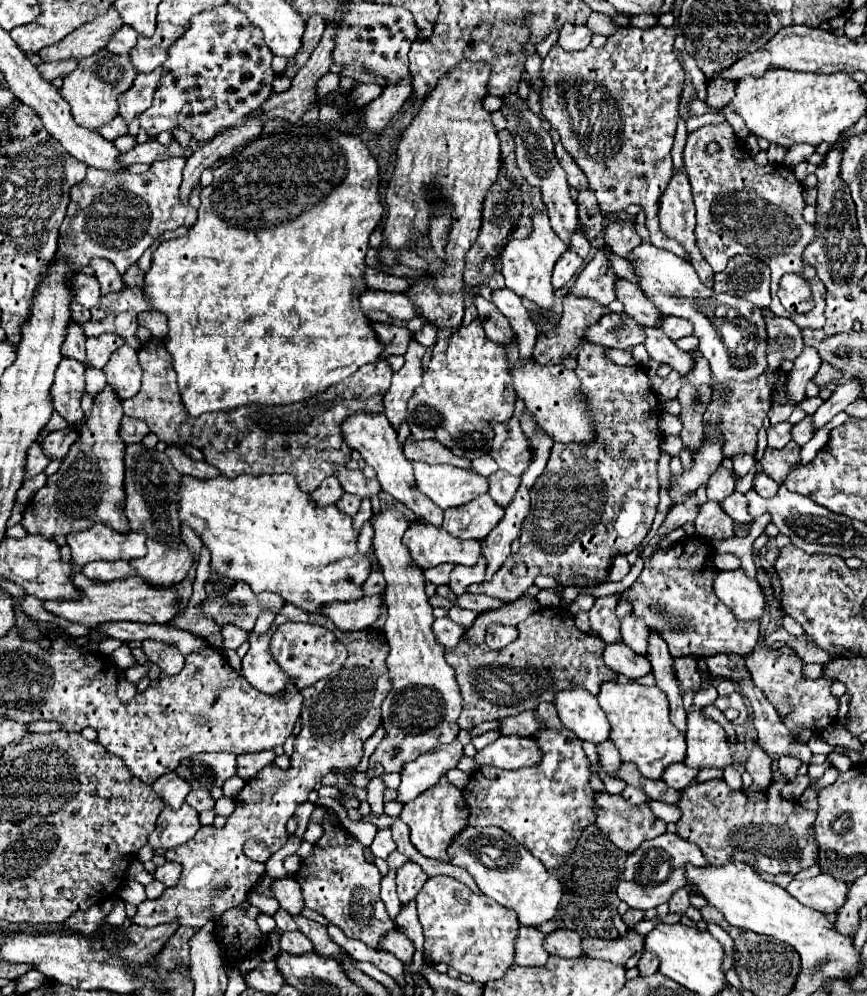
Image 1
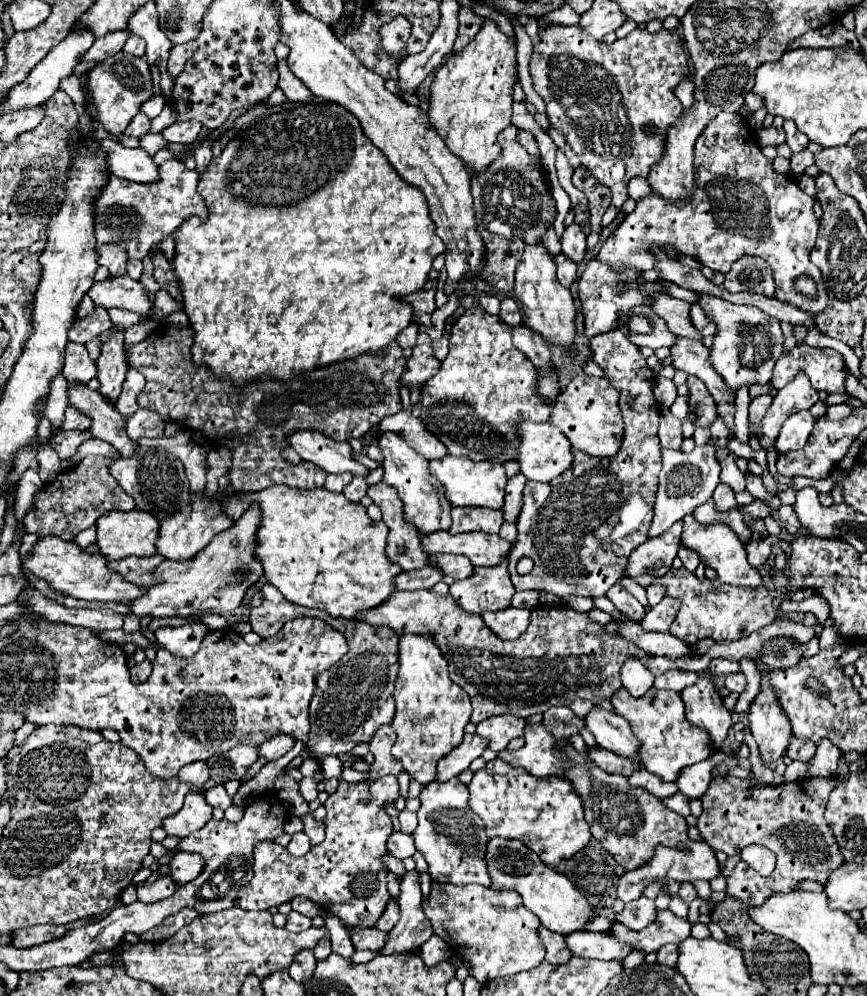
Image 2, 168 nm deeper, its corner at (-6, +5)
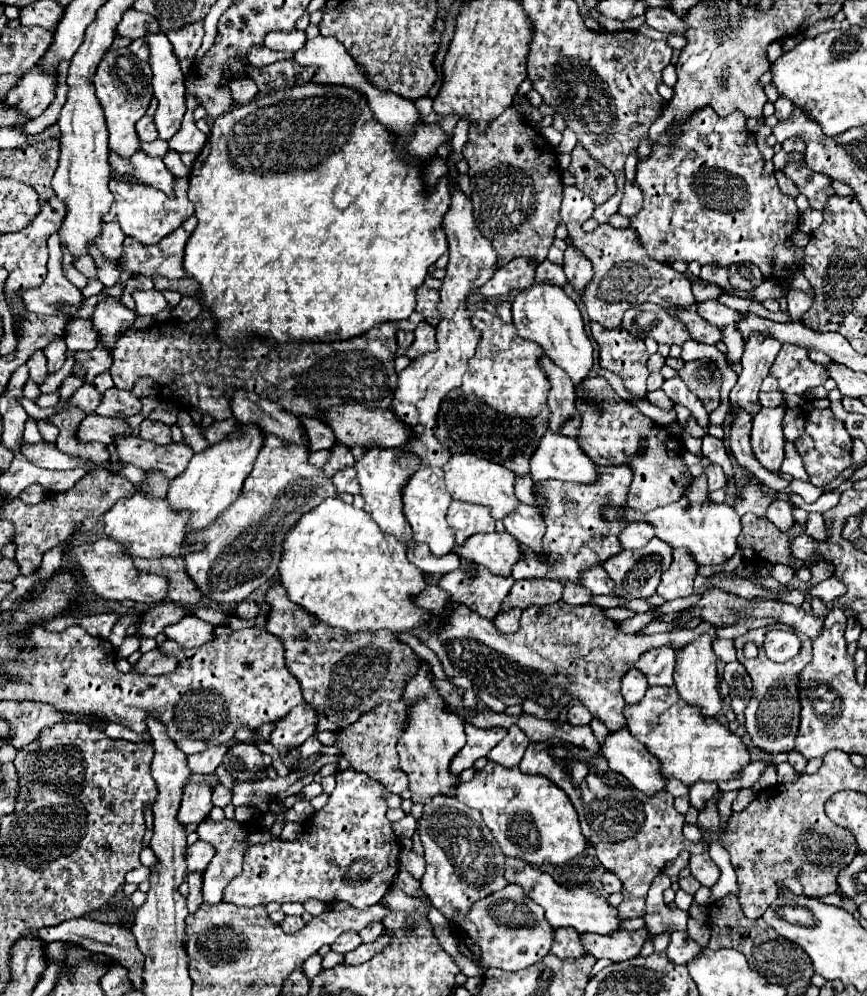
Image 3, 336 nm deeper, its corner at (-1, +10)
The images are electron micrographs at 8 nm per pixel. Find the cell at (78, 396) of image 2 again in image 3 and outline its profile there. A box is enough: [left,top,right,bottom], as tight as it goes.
[113,436,193,478]

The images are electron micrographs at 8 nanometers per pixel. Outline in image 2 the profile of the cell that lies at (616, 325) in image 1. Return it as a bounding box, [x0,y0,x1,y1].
[628,307,676,349]

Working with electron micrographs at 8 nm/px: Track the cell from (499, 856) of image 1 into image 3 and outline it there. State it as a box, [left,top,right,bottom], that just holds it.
[505,858,619,934]

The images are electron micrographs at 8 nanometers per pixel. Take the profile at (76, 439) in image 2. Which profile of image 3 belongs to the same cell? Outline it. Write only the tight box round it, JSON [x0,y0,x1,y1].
[77,414,131,444]

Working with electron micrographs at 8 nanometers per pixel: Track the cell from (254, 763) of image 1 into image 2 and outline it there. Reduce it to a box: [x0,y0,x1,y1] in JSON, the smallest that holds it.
[260,733,296,761]

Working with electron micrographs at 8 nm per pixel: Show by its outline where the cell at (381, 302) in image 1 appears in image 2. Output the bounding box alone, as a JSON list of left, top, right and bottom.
[406,291,436,321]

